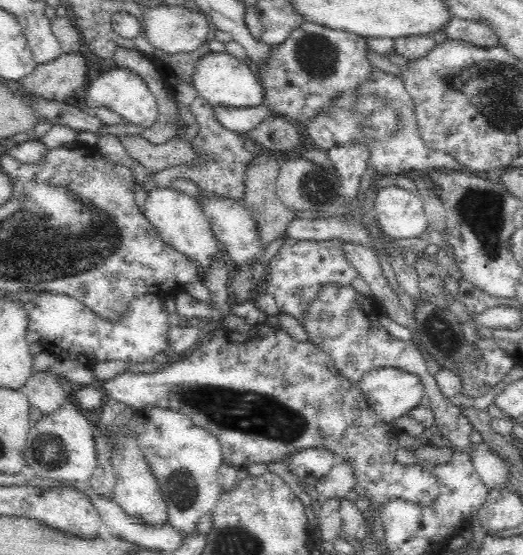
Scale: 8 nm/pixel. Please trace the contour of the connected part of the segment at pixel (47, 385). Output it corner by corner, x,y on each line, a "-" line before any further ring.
40,371
32,373
19,392
25,393
31,406
39,409
43,416
53,415
67,403
68,393
59,382
55,374

